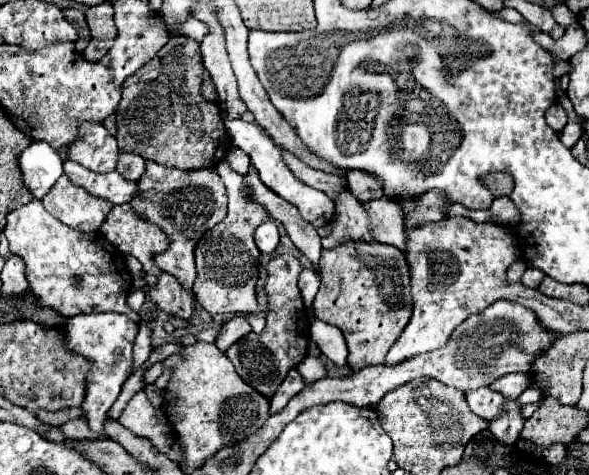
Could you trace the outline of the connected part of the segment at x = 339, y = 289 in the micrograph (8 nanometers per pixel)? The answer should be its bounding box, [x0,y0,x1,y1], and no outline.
[314,242,412,372]

